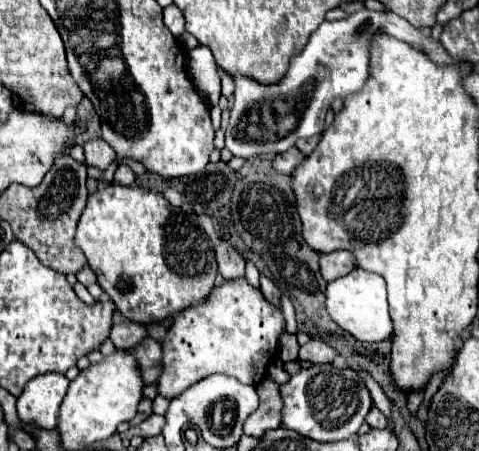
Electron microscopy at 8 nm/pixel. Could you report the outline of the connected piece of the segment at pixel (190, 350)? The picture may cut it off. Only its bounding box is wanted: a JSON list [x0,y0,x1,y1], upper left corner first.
[157,278,285,400]

